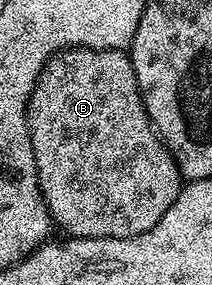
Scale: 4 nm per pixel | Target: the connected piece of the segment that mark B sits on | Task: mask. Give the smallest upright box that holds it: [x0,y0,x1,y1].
[27,48,185,238]

